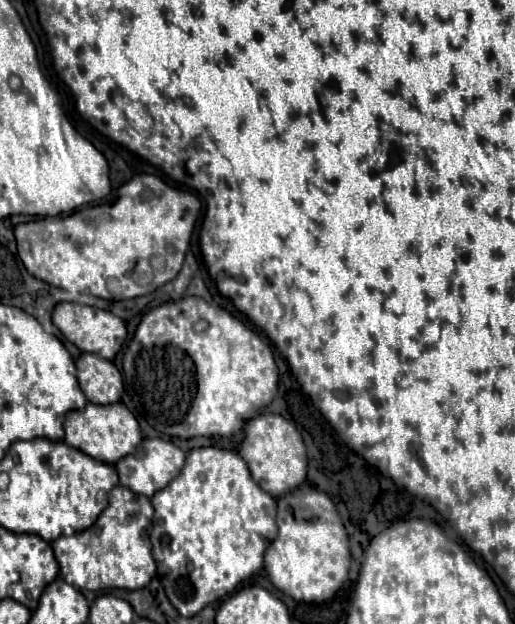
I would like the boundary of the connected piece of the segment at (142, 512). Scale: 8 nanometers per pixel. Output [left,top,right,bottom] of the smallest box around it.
[51,486,155,590]

